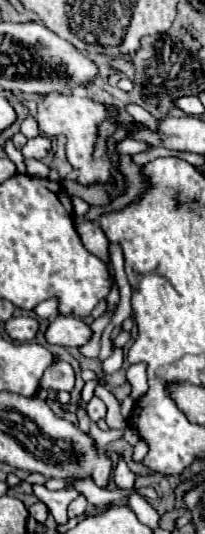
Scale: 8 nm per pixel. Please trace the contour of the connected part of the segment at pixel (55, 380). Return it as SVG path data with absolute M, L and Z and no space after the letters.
M63 360L51 362L51 366L45 370L45 374L41 378L41 386L51 388L51 390L67 390L69 392L73 388L73 384L75 384L75 372Z

